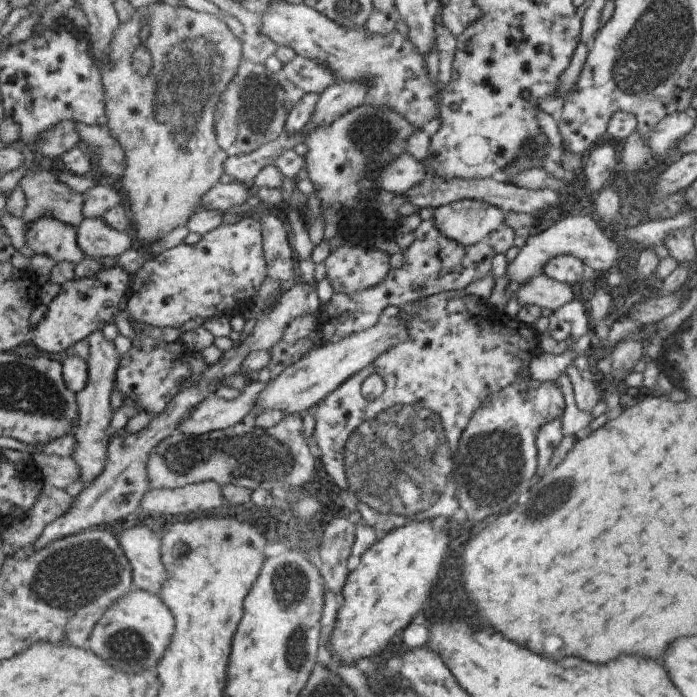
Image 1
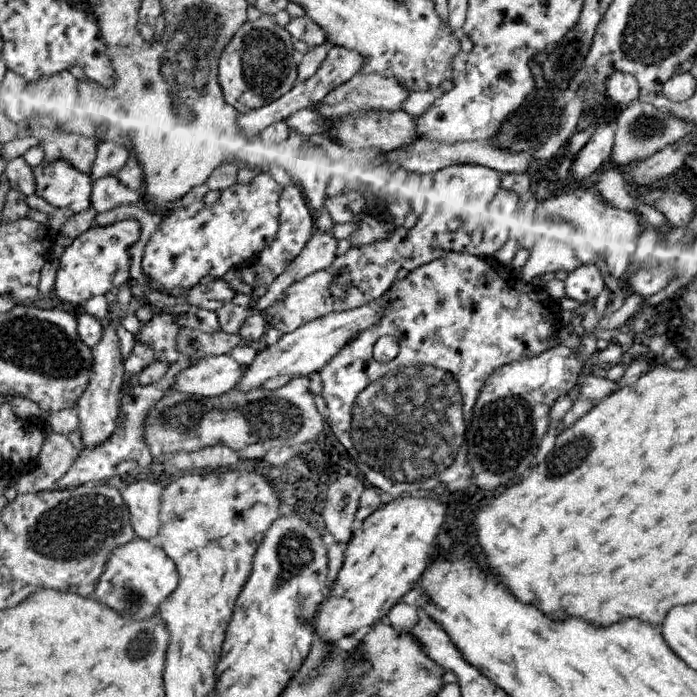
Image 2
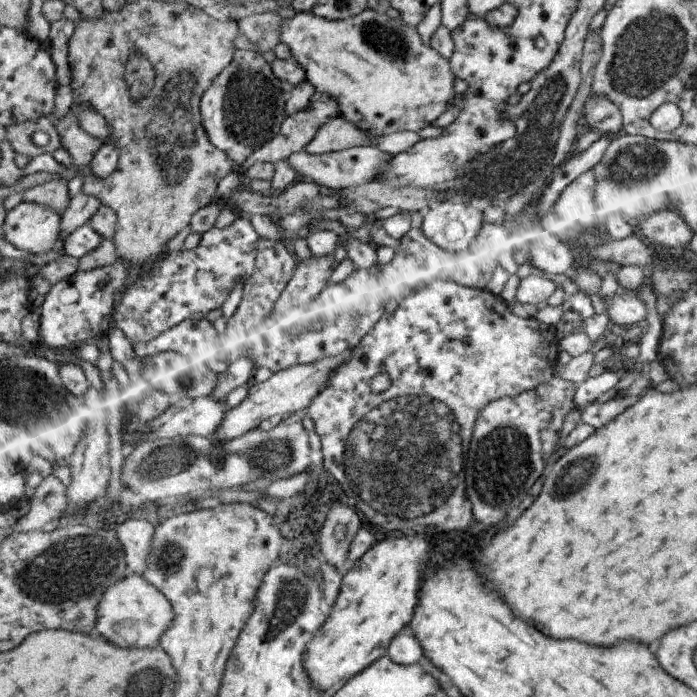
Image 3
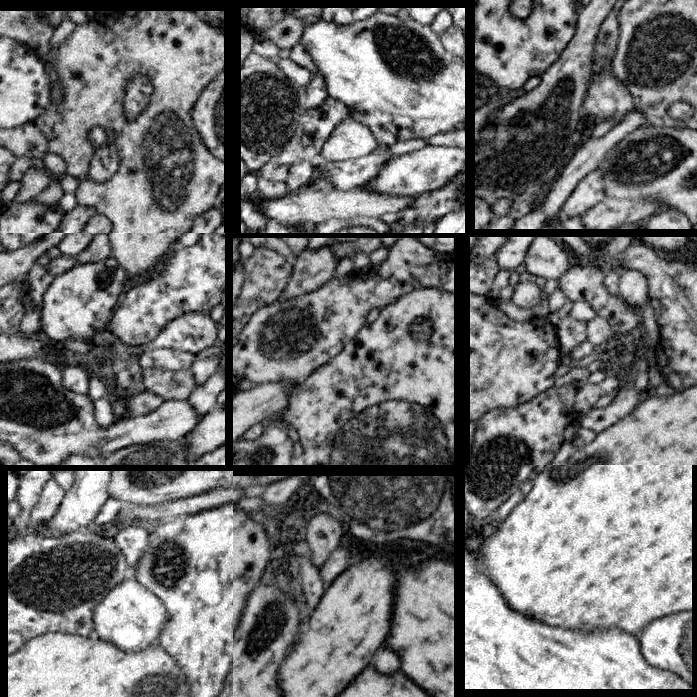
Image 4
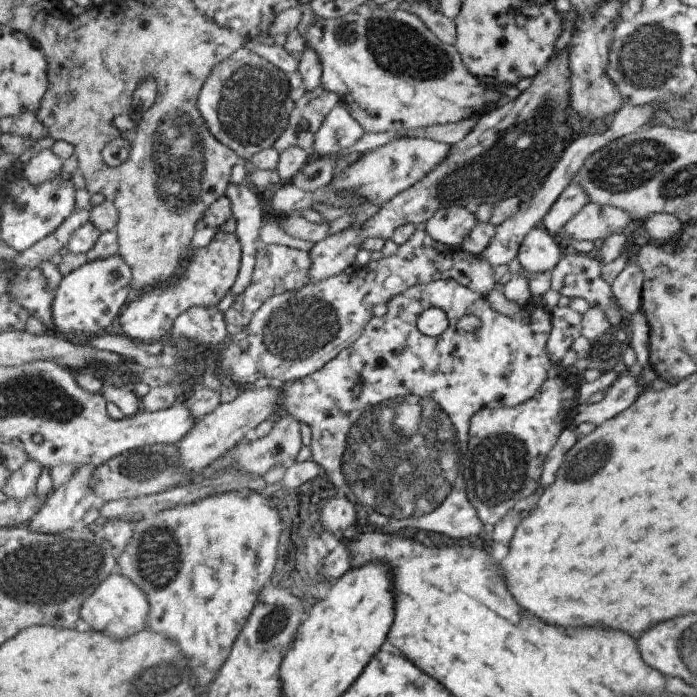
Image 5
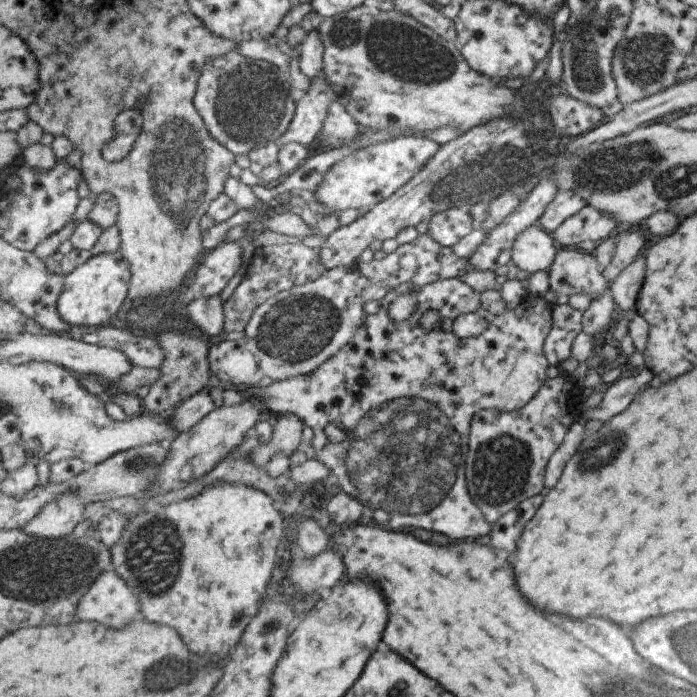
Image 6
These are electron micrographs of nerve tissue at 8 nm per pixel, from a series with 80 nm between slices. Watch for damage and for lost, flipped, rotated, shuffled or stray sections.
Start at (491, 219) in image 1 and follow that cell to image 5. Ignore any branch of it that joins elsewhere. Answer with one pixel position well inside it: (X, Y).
(452, 226)

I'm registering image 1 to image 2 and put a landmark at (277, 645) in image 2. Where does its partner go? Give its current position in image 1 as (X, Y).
(273, 685)

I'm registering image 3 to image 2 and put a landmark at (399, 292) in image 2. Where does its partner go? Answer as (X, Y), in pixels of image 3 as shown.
(390, 327)

